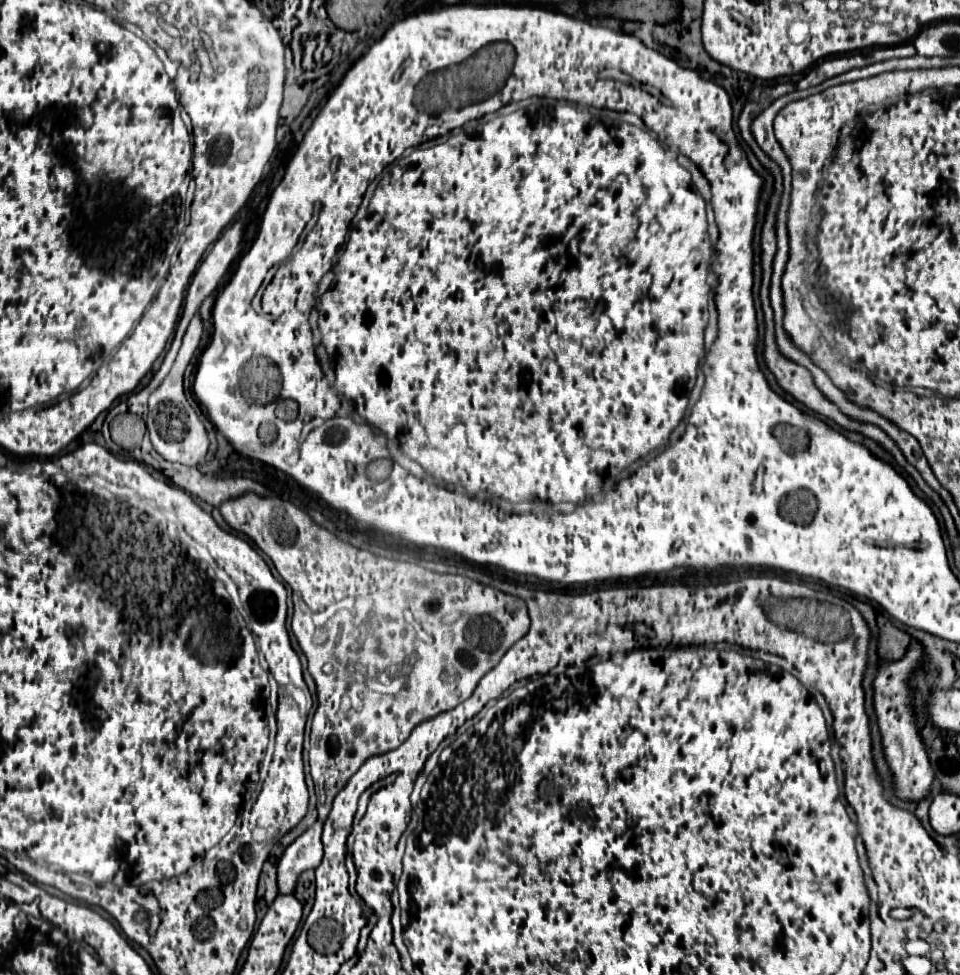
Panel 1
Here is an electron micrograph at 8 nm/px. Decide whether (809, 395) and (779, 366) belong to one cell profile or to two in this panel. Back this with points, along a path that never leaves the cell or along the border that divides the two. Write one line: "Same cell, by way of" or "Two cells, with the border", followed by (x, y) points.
Same cell, by way of (786, 382), (784, 368)

